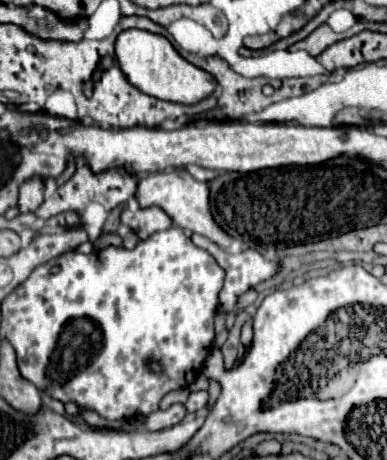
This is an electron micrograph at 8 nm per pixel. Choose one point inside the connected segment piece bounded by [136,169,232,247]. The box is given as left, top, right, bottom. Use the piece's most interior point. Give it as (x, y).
(187, 201)

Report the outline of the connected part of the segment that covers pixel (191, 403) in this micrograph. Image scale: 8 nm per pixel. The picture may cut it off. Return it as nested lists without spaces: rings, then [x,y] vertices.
[[[194,391],[194,393],[190,393],[190,397],[186,401],[188,413],[194,413],[194,411],[206,407],[206,403],[208,403],[208,391]]]

